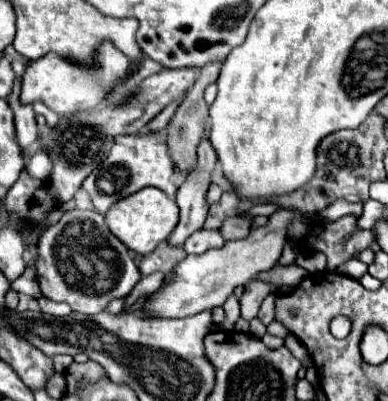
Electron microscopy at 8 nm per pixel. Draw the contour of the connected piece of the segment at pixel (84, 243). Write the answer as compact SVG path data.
M73 209L63 213L61 221L39 237L37 247L37 281L43 297L65 301L73 311L83 315L105 311L109 301L127 297L141 279L139 267L129 257L129 249L107 229L105 217L95 211Z

